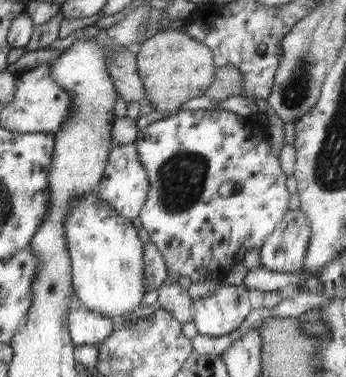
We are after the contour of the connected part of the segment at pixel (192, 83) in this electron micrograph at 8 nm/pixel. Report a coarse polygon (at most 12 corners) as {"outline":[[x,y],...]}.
{"outline":[[181,30],[136,52],[148,102],[173,115],[216,78],[213,52]]}

